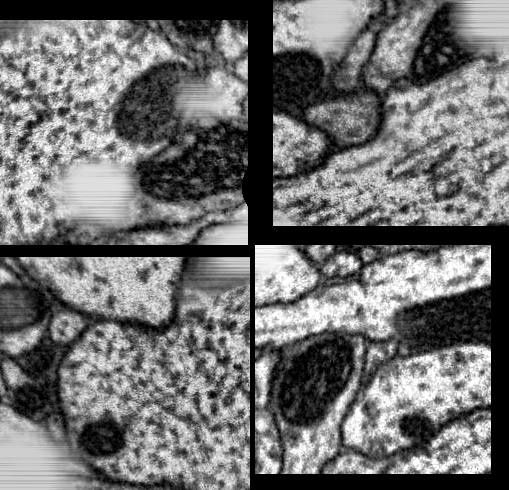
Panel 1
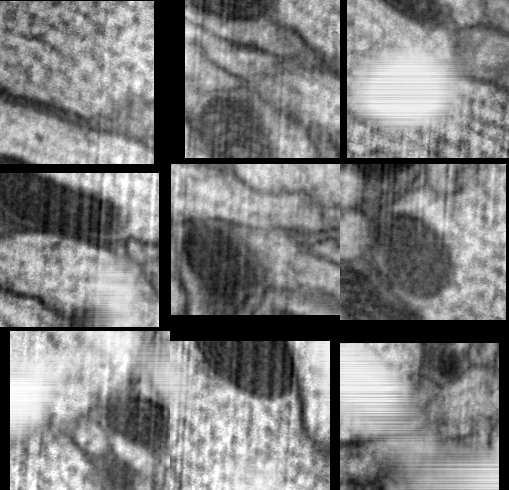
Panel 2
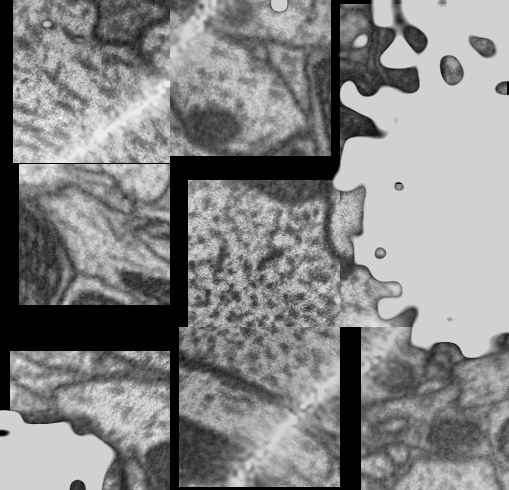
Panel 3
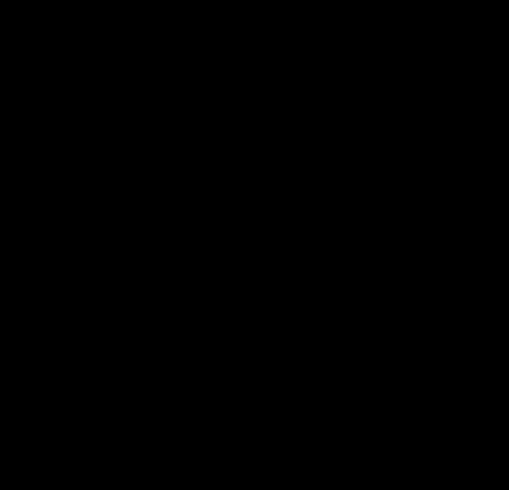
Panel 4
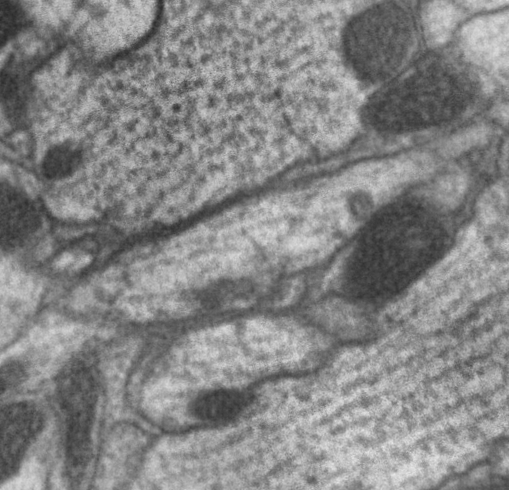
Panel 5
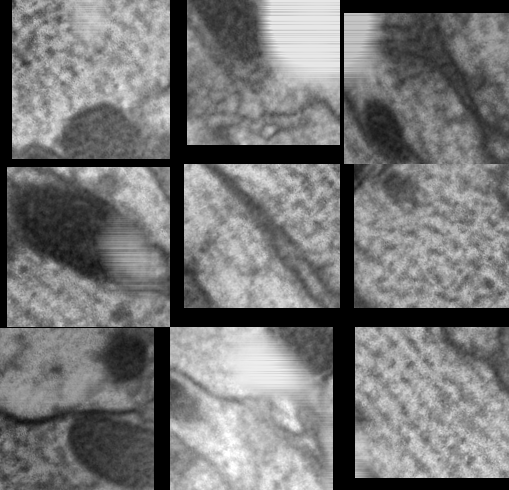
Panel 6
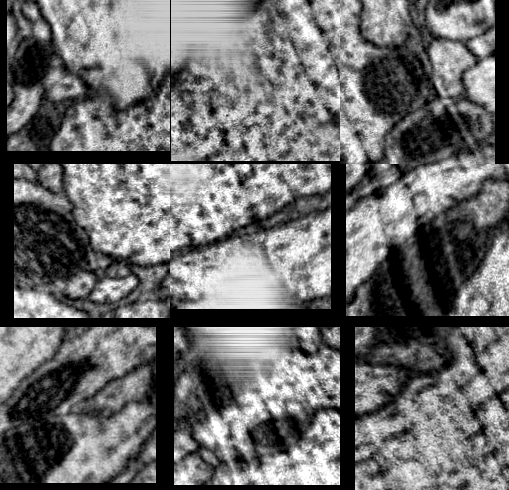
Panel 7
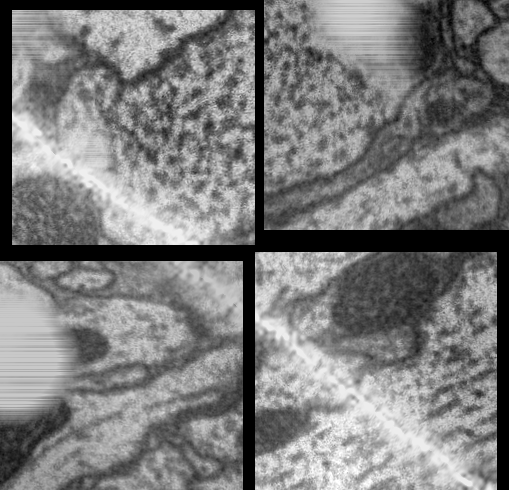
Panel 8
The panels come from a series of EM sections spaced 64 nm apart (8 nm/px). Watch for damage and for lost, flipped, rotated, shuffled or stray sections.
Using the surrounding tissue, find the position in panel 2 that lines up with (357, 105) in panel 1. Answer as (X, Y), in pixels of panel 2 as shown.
(486, 40)

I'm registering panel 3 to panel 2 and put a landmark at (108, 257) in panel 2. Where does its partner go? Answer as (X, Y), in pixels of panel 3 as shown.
(243, 54)

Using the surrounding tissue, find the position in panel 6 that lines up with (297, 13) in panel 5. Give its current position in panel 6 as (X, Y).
(106, 56)

